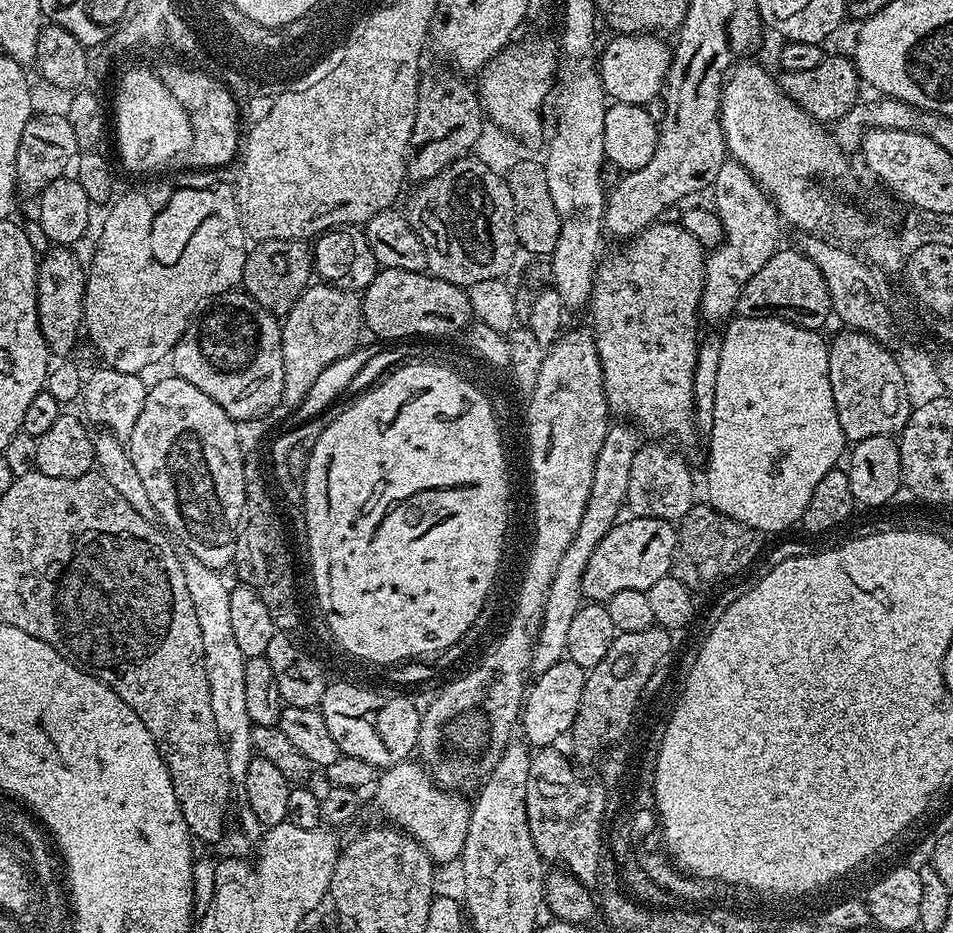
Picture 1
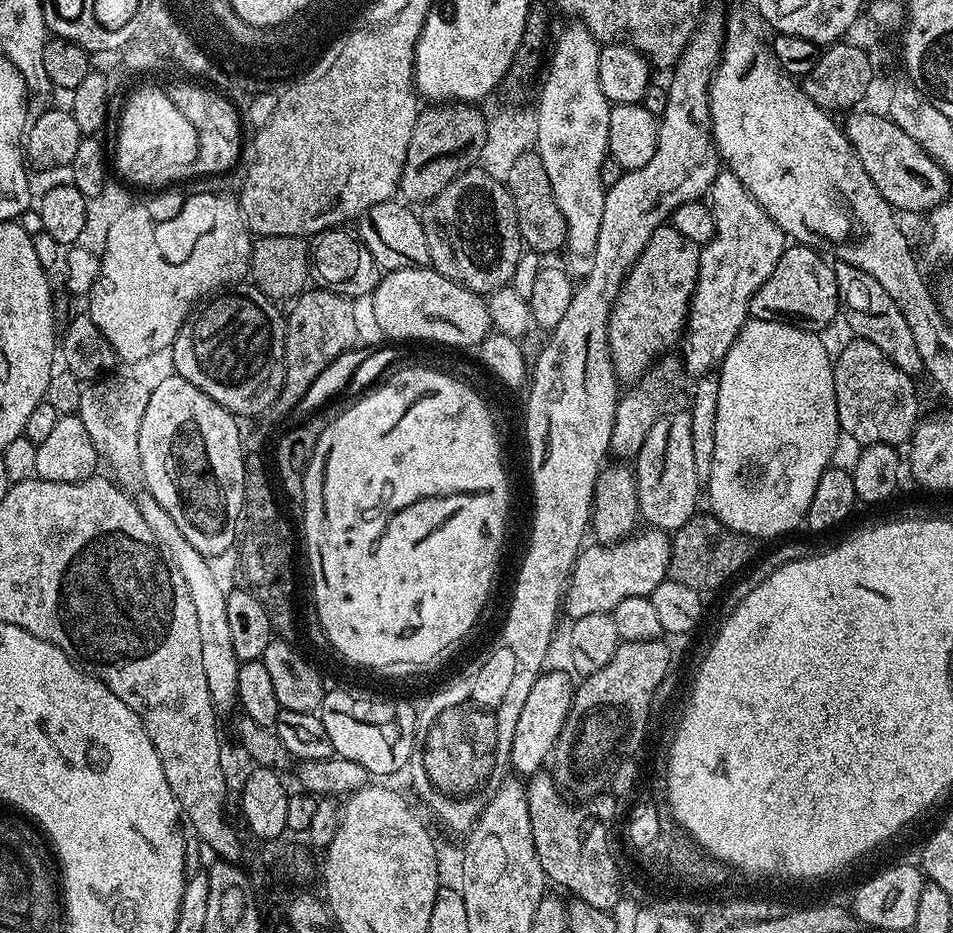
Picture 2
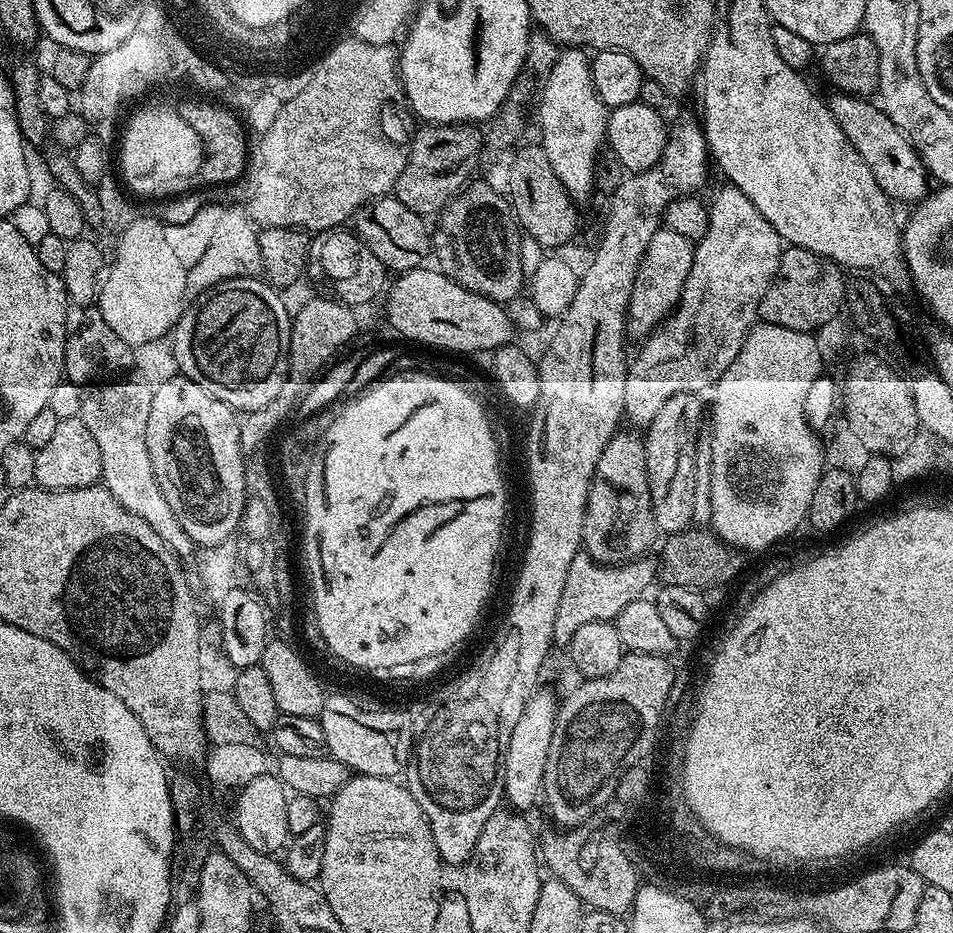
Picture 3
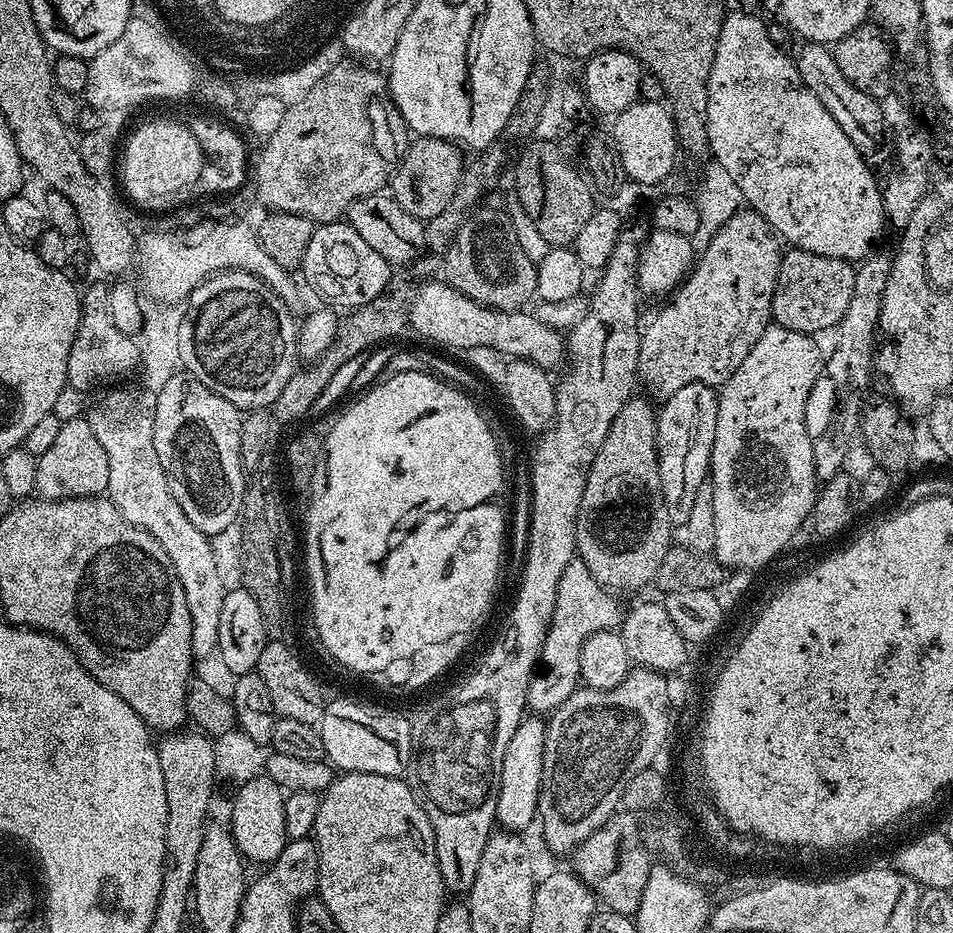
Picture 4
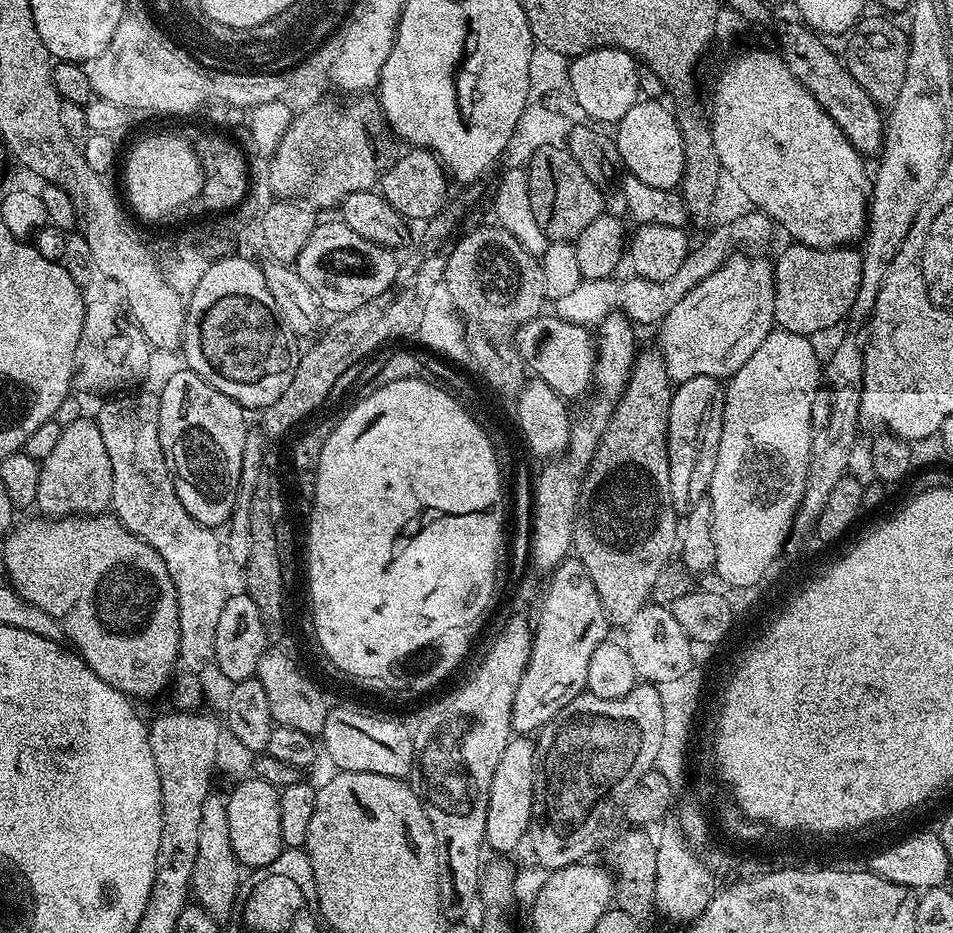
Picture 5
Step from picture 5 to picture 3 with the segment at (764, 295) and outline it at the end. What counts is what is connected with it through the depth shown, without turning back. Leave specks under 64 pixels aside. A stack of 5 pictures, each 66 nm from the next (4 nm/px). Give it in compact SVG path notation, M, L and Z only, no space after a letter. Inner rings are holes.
M724 186L713 202L710 202L708 229L701 240L695 241L690 274L686 278L674 314L643 337L641 344L644 345L637 350L636 356L634 352L631 357L624 399L624 420L627 423L637 424L632 426L640 430L647 429L648 424L654 422L654 414L658 414L658 410L662 410L662 405L674 398L674 394L700 394L703 393L703 388L708 390L715 385L719 376L730 366L730 362L738 358L748 333L757 323L762 294L766 294L770 282L776 276L781 251L782 241L779 234L752 207L750 198L746 198L742 190Z

